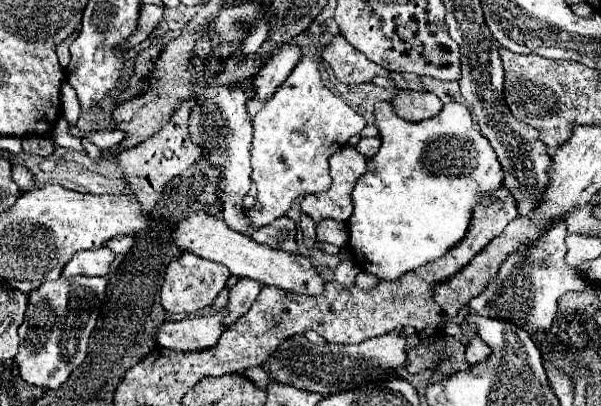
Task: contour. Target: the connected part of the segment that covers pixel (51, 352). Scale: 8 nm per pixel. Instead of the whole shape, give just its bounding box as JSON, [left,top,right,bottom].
[16,277,106,389]

